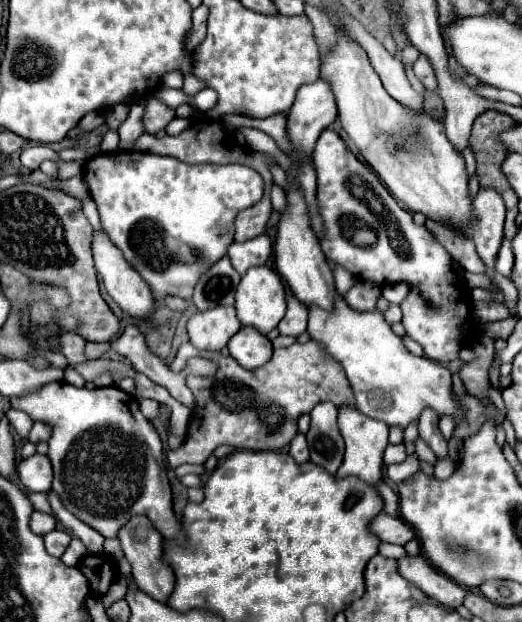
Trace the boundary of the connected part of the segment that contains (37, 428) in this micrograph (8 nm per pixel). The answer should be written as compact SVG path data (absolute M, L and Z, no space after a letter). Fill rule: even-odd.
M36 421L34 427L30 429L30 435L28 435L28 441L32 443L40 443L40 441L48 441L52 435L52 427L48 423L42 423L42 421Z

